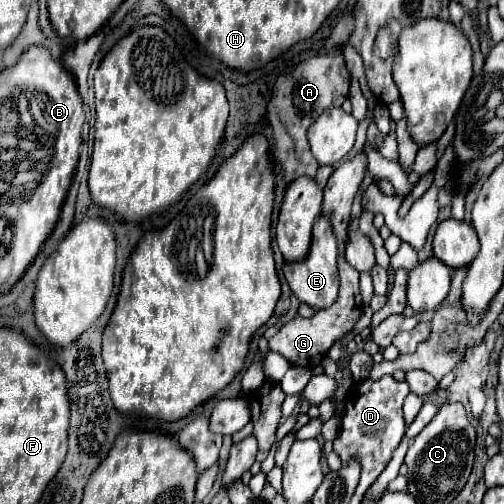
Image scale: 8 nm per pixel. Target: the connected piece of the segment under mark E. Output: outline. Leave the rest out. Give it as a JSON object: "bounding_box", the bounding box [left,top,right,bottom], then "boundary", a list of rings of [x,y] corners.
{"bounding_box":[285,215,339,309],"boundary":[[[321,215],[313,225],[313,241],[309,255],[303,263],[285,263],[285,279],[301,303],[313,305],[317,309],[329,307],[339,293],[339,273],[337,273],[337,237],[333,233],[329,217]]]}

